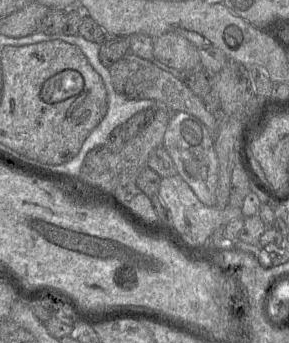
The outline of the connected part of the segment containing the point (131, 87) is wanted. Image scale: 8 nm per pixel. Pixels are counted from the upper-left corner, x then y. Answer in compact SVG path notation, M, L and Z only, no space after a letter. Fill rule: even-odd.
M126 53L121 59L116 61L113 65L109 67L109 73L111 81L115 91L127 99L132 100L144 100L149 99L155 101L159 106L165 106L172 112L186 112L198 118L213 135L213 146L215 133L217 131L217 120L215 117L208 111L204 101L199 98L195 93L193 93L183 81L177 79L168 72L165 72L158 68L151 61L142 59L138 56L135 56L132 53Z

